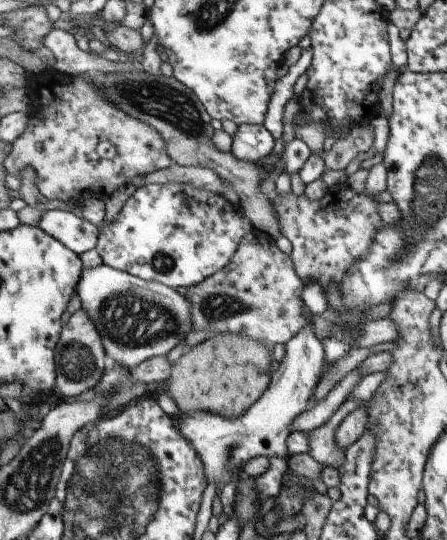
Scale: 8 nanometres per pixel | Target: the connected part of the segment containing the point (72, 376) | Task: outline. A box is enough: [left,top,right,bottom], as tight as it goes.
[54,309,105,400]

